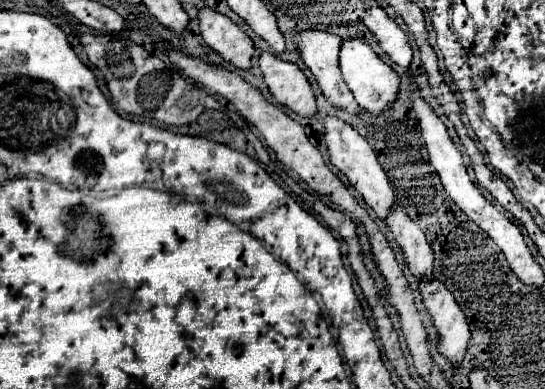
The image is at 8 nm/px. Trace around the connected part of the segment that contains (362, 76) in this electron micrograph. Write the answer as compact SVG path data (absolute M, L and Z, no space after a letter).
M348 38L342 42L342 50L340 50L340 70L344 76L344 82L348 84L348 88L352 90L356 102L362 106L362 110L366 110L372 116L380 116L386 110L392 108L392 104L398 98L398 86L400 86L400 78L398 74L382 62L382 58L378 58L374 54L374 50L366 44L366 40L362 38Z

